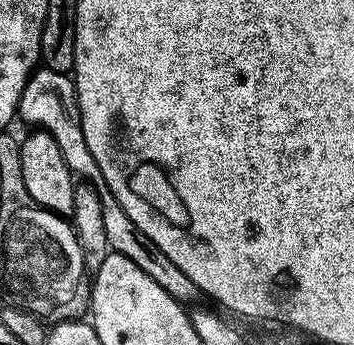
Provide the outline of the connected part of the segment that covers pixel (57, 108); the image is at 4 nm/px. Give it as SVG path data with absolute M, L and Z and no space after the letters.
M44 66L38 67L30 76L27 86L23 90L17 111L20 119L23 118L27 123L33 124L29 126L42 132L49 132L51 138L55 138L55 142L59 142L59 150L63 150L63 158L67 162L69 171L73 173L74 177L80 178L97 191L99 202L103 206L103 226L107 230L107 242L110 249L131 258L131 262L135 262L135 266L139 266L139 270L143 270L143 274L147 274L152 280L159 282L159 286L163 286L163 290L167 290L167 294L171 294L171 298L180 300L182 305L192 305L194 303L192 300L198 299L199 296L195 282L191 282L191 278L187 278L187 274L183 274L183 270L179 270L179 266L175 266L175 262L171 262L171 258L167 258L167 254L160 252L155 246L155 242L151 242L151 238L147 238L147 234L143 234L143 230L139 230L139 226L135 226L135 222L131 222L131 218L127 218L127 210L123 210L123 206L119 206L119 202L115 198L115 194L111 194L95 158L91 158L91 150L87 150L87 138L83 138L81 111L77 105L77 89L72 79L66 73L56 72Z

